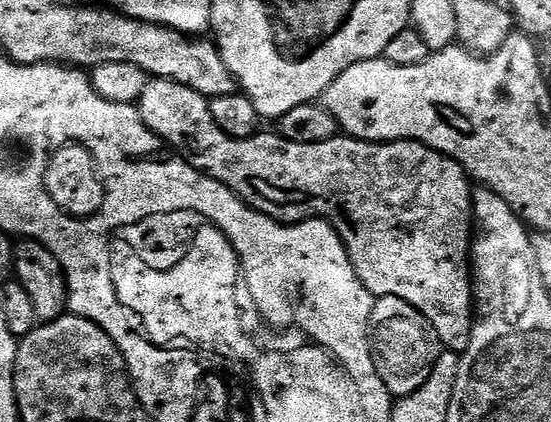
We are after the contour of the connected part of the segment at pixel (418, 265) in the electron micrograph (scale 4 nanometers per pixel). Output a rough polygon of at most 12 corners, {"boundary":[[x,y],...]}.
{"boundary":[[152,78],[142,120],[281,222],[327,220],[449,351],[474,325],[473,179],[420,142],[231,138]]}

